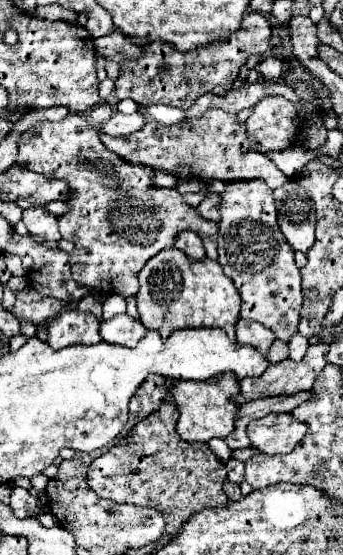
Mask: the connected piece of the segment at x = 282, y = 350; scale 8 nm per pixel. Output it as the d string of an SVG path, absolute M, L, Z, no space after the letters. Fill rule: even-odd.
M276 339L274 345L272 345L270 351L268 351L268 361L270 361L270 363L278 363L278 361L284 361L286 357L288 357L288 345Z

